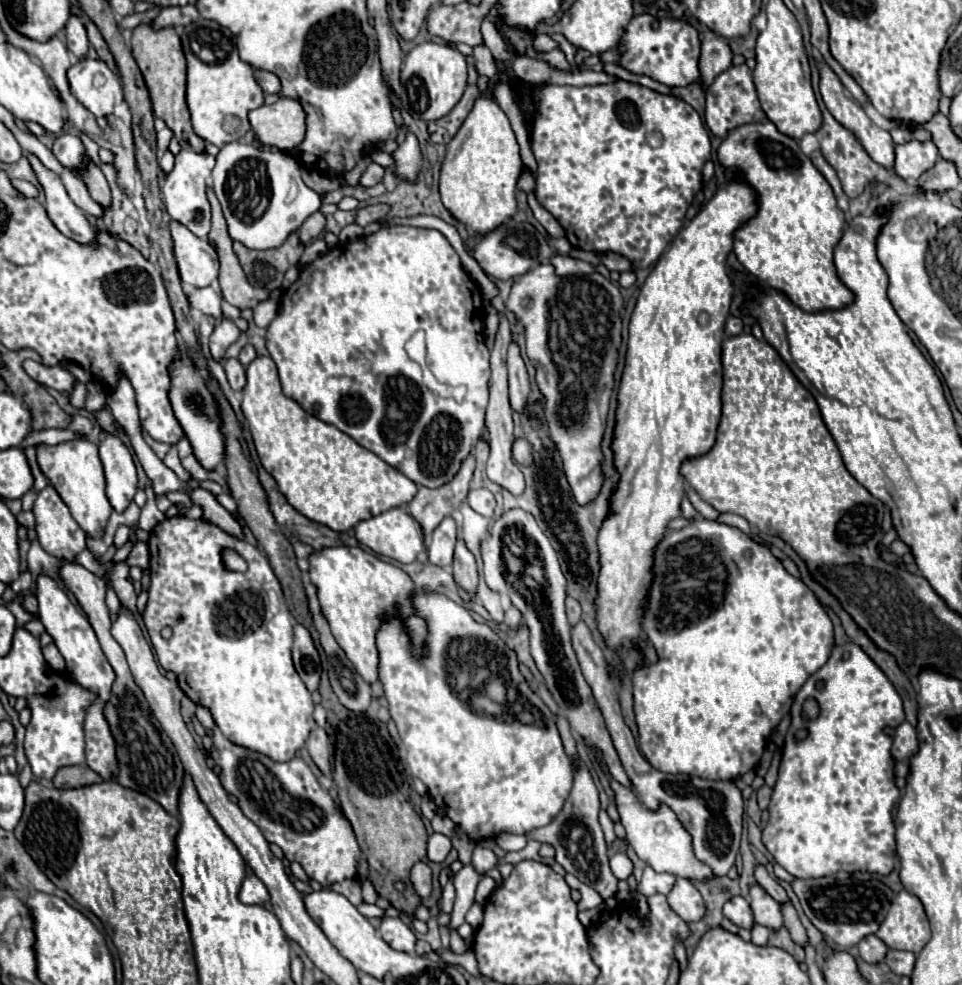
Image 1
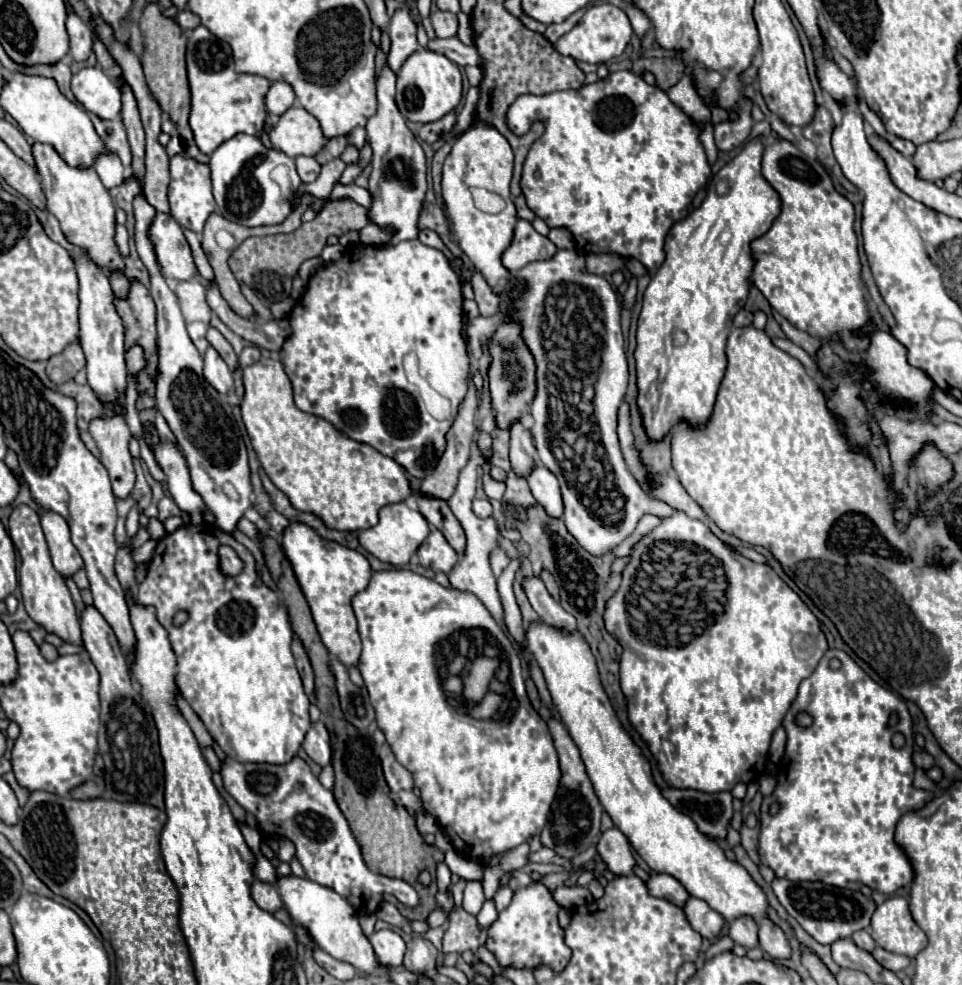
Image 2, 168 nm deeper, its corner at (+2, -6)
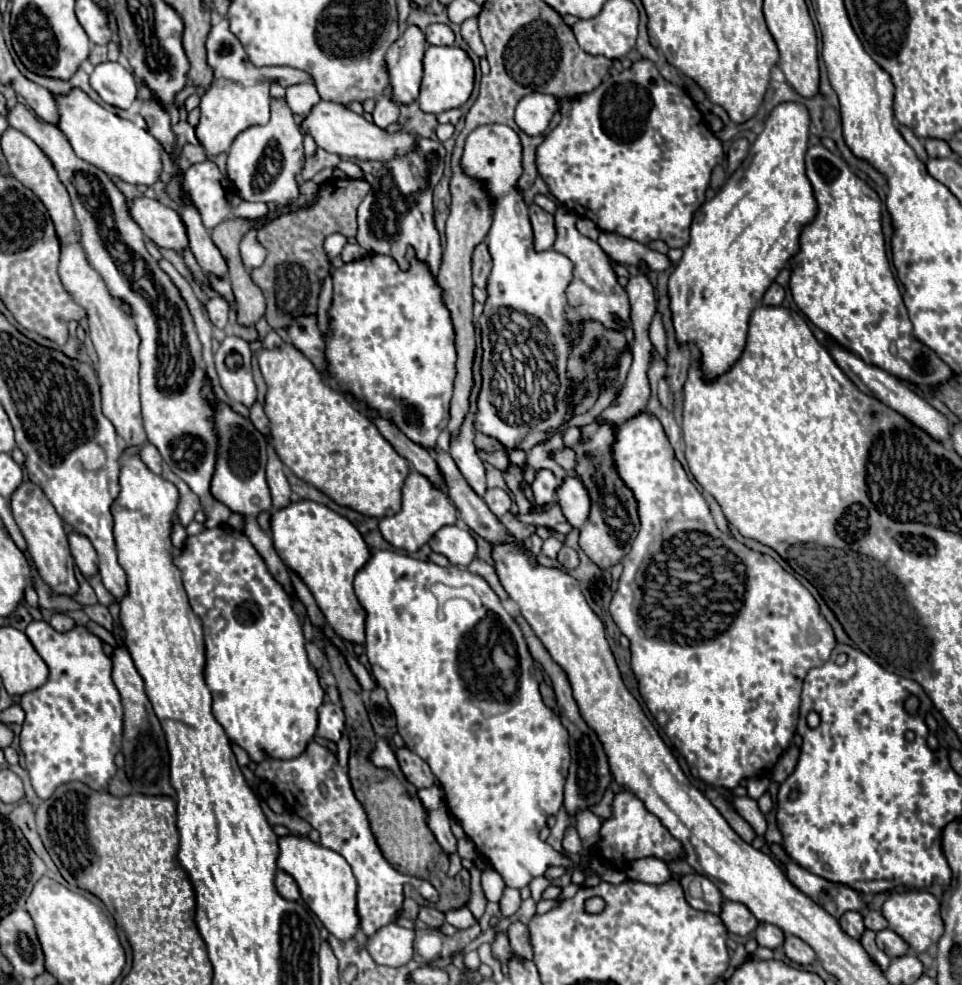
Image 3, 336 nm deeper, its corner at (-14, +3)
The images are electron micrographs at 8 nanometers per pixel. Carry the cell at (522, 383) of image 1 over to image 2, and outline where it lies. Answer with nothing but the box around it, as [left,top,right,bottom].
[510,424,536,478]

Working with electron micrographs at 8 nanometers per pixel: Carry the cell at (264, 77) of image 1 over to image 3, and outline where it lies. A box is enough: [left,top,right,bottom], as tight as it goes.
[286,83,320,115]

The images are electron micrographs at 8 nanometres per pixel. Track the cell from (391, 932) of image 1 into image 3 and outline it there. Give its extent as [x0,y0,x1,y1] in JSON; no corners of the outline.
[368,923,414,967]

